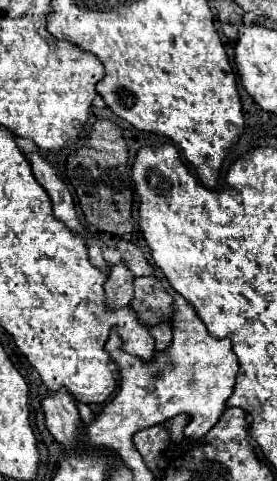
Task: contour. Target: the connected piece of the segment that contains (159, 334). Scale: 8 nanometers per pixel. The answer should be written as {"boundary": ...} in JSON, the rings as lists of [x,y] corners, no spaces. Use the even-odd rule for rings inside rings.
{"boundary":[[[158,325],[150,329],[152,337],[156,339],[156,351],[166,351],[172,343],[172,331],[168,329],[168,325]]]}

